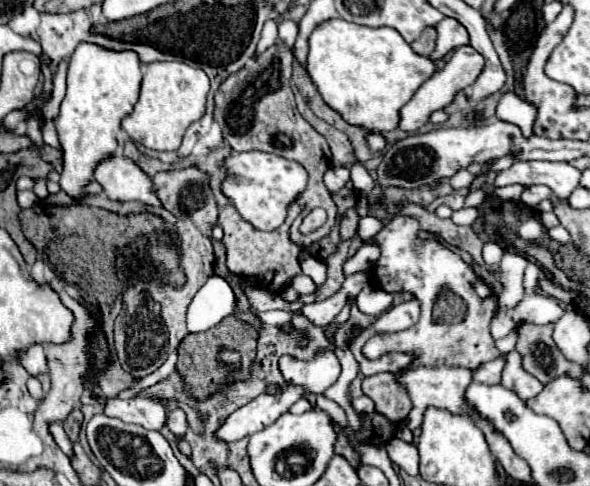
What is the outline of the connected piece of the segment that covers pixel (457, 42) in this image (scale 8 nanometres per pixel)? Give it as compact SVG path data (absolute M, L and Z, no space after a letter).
M443 17L437 25L439 37L437 37L437 49L431 53L431 59L439 59L443 57L449 49L453 47L461 47L465 43L469 43L469 33L467 29L453 17Z

